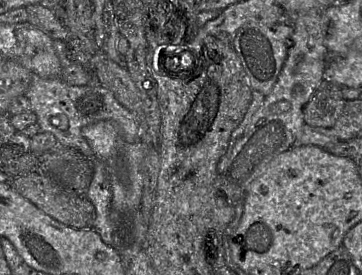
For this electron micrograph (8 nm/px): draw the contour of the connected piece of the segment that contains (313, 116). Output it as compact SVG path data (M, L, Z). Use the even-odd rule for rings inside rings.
M323 79L303 108L305 124L332 128L341 115L345 103L341 86Z

